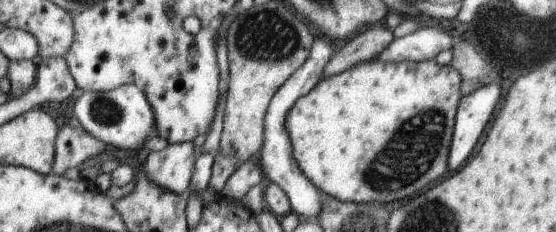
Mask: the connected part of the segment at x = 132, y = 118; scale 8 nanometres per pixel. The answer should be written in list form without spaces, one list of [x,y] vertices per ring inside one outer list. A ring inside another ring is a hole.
[[[123,84],[109,92],[83,92],[73,105],[73,111],[88,134],[123,151],[141,151],[145,141],[157,133],[155,110],[144,90],[135,84]]]

